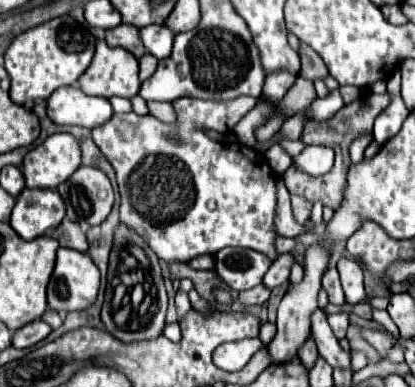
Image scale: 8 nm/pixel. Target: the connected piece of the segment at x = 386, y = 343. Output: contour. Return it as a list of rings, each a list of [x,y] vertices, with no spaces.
[[[362,329],[362,337],[380,353],[380,357],[386,357],[386,353],[392,349],[392,339],[384,333],[376,333],[372,329]]]

